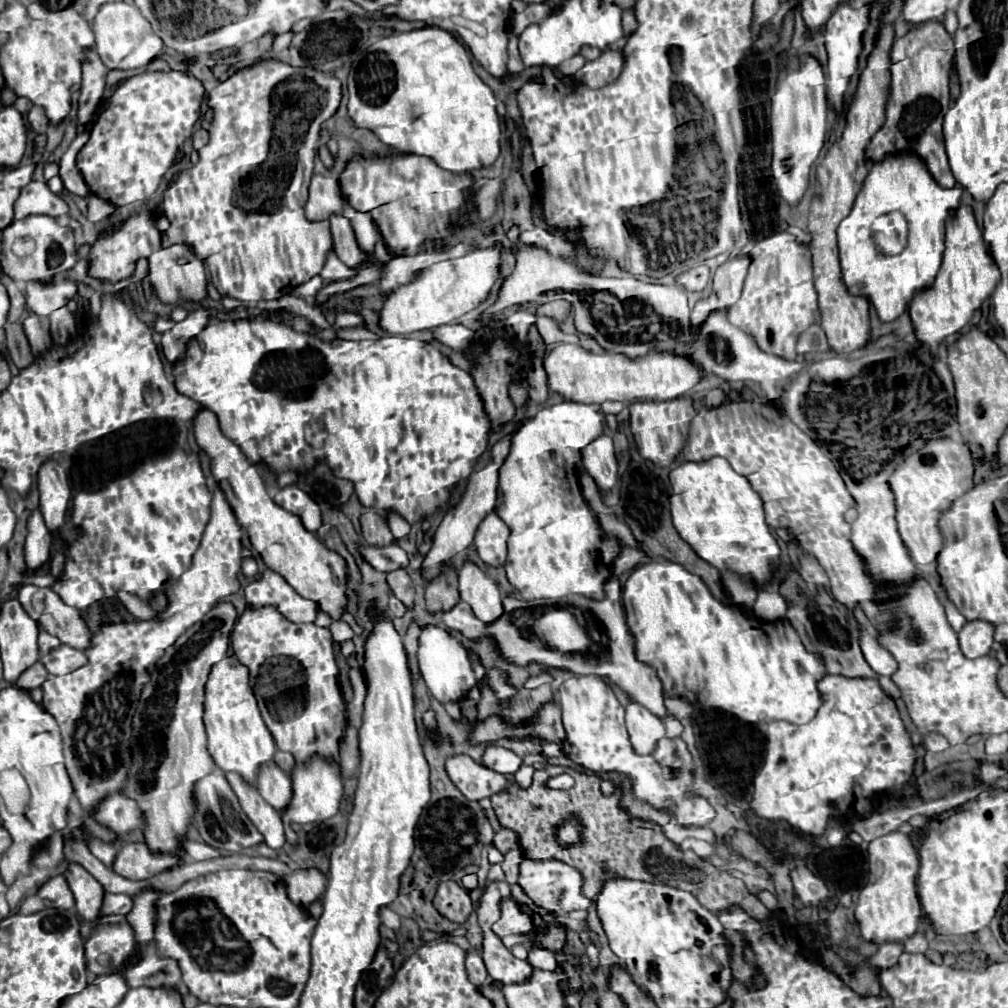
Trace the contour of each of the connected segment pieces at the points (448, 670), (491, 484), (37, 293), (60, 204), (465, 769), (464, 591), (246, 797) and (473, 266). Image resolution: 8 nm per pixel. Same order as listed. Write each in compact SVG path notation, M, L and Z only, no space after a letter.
M428 624L422 628L420 638L418 638L418 668L420 668L420 676L424 678L430 694L440 702L460 702L466 698L466 694L470 692L470 688L476 684L476 676L472 670L472 662L470 656L466 652L466 648L462 646L460 640L456 640L448 630Z
M508 434L508 436L500 438L492 446L490 464L486 464L486 468L482 468L480 472L474 472L468 478L468 486L466 486L466 492L464 492L462 500L440 522L440 526L438 526L438 530L434 534L432 550L426 554L426 560L424 560L424 566L422 566L424 578L430 580L430 578L438 576L444 570L444 562L448 562L458 552L466 550L472 544L472 540L474 540L474 532L476 532L478 524L494 510L494 506L496 506L496 486L498 486L498 468L504 464L504 460L506 460L506 456L510 452L510 436L514 436L514 434Z
M56 280L48 284L26 282L24 296L26 296L26 308L38 314L40 318L46 318L76 296L76 284L72 280Z
M32 180L20 192L20 198L14 204L14 212L16 220L22 220L32 214L46 214L58 218L68 214L68 204L48 188L46 180Z
M452 756L446 760L446 772L454 786L464 794L488 794L500 792L506 788L508 780L504 774L498 774L484 764L474 762L470 756Z
M466 562L460 572L460 598L470 604L474 616L486 624L502 616L502 594L498 586L472 562Z
M228 772L226 778L228 778L234 794L238 796L238 802L240 802L244 814L258 828L258 832L262 832L264 844L270 846L272 850L282 850L282 846L286 844L282 814L278 810L274 810L270 804L266 804L266 800L262 800L260 792L254 786L246 784L238 774Z
M494 242L488 248L478 248L462 258L444 260L424 268L418 278L406 286L398 286L384 304L380 324L390 334L410 334L426 328L438 328L450 324L462 314L478 308L490 294L492 286L500 278L502 244Z

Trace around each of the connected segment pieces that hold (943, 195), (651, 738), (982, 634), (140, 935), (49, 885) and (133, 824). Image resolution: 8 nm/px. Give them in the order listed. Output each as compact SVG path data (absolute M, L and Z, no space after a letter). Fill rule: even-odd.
M912 154L886 156L884 162L872 166L870 174L864 180L864 188L854 202L852 212L838 226L838 248L840 248L840 266L842 266L844 286L848 288L848 292L852 296L866 296L872 302L872 306L876 308L880 322L894 322L900 314L904 314L910 300L918 292L922 292L922 290L930 288L930 284L934 284L934 278L942 264L946 218L960 206L960 196L962 196L962 188L952 188L952 190L940 188L936 184L936 180L930 176L930 172L926 170L926 166L922 164L922 160ZM890 210L904 212L904 216L908 218L908 226L910 226L910 242L908 242L908 248L900 256L882 256L880 252L874 250L874 246L870 242L872 220Z
M630 702L626 706L626 728L630 742L638 754L650 754L656 746L656 740L666 736L660 718L656 718L638 702Z
M972 620L966 622L964 628L958 634L960 640L960 650L966 658L978 658L990 652L990 646L994 642L994 628L988 622L982 620Z
M142 892L134 898L134 908L126 916L132 930L136 932L138 946L146 946L154 938L154 902L158 892Z
M54 876L46 884L42 884L42 888L38 890L38 896L48 906L56 906L60 910L74 908L74 896L72 896L70 886L66 884L66 878L64 876Z
M110 794L104 802L100 802L94 818L116 834L128 834L132 830L144 828L142 810L138 804L134 804L134 800L122 794Z

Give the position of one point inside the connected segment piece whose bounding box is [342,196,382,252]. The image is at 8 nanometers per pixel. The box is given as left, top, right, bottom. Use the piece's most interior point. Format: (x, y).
(367, 234)

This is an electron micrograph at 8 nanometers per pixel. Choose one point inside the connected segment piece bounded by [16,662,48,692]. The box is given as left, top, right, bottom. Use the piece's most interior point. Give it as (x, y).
(33, 677)

